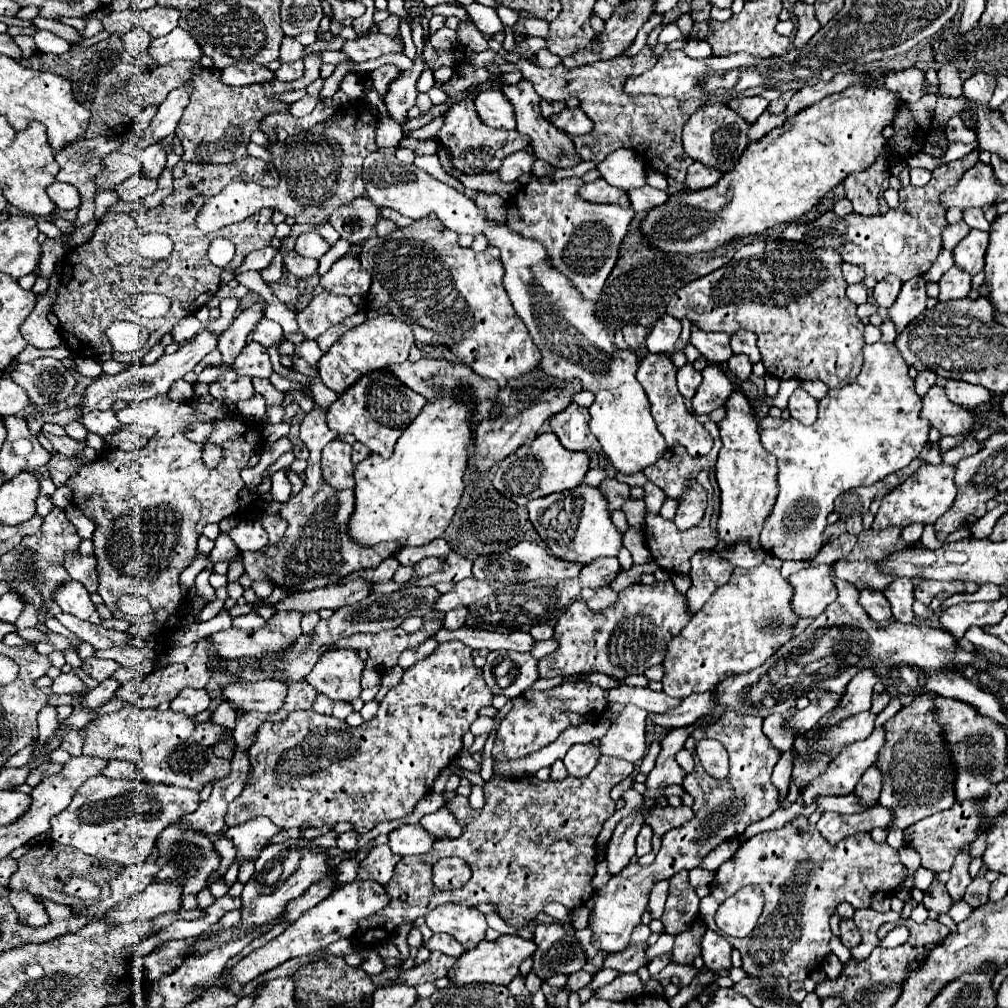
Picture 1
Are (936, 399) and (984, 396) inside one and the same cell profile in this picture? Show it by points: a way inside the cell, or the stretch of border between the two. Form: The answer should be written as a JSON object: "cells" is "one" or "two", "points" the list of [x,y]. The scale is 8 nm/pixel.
{"cells":"two","points":[[944,389],[945,393],[947,394],[947,397],[953,403],[956,403],[958,406],[964,407],[966,410],[975,413]]}

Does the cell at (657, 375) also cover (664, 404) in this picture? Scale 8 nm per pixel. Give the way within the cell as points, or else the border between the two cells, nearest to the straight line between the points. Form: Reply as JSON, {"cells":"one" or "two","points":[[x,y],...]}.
{"cells":"one","points":[[661,390]]}

